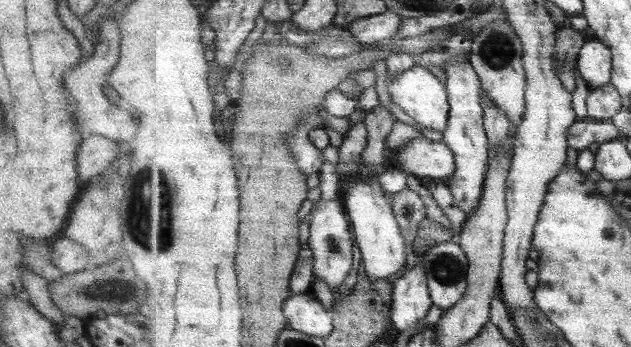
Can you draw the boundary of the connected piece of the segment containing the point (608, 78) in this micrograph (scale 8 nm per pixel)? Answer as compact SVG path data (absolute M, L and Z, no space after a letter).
M591 37L579 53L579 72L587 86L587 94L612 82L613 53L597 38Z

